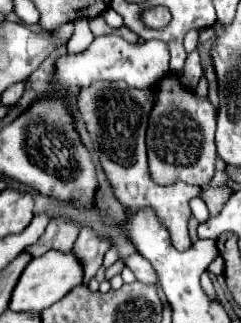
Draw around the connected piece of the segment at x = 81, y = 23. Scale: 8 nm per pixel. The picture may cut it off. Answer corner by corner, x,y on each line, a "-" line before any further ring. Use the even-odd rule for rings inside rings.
85,18
74,21
74,32
67,43
68,52
79,53
84,51
94,40
88,21

